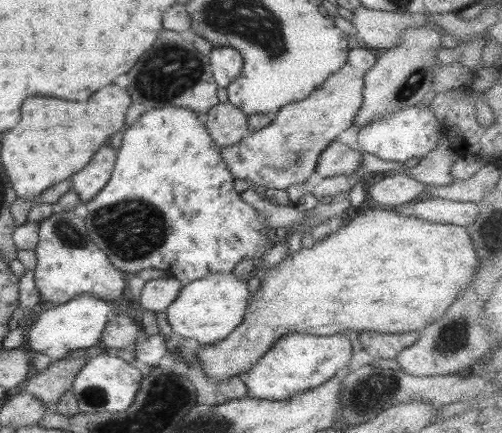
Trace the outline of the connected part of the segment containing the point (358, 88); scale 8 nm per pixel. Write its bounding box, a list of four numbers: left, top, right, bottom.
[219,44,378,190]

